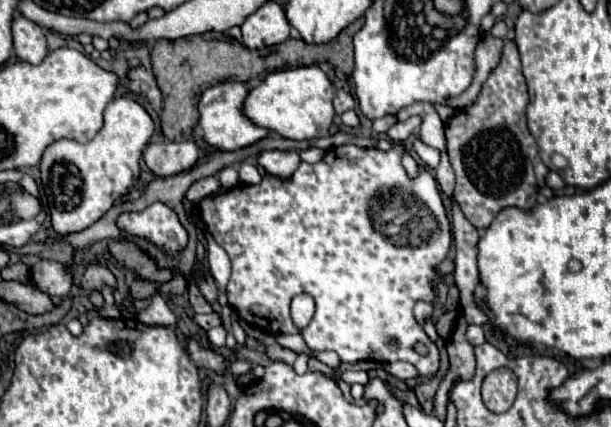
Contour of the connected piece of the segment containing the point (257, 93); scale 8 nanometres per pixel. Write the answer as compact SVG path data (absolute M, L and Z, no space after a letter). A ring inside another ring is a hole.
M302 66L270 72L256 88L252 88L242 104L244 116L260 128L280 134L290 140L312 140L326 136L332 120L334 88L328 76L318 66Z

